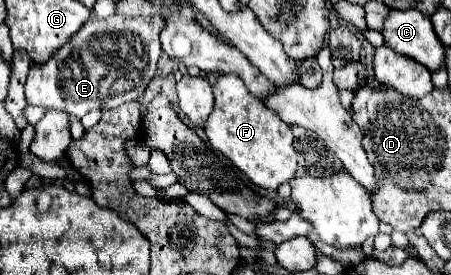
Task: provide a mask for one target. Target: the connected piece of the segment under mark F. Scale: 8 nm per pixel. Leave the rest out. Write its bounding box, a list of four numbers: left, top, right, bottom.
[205,77,297,191]

